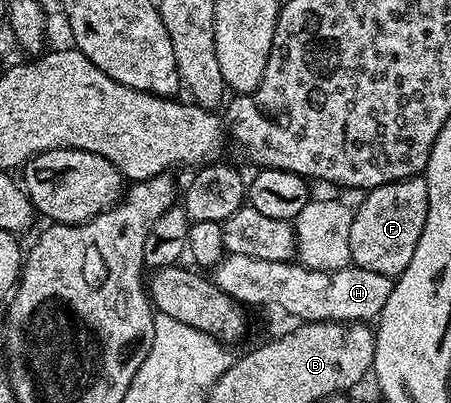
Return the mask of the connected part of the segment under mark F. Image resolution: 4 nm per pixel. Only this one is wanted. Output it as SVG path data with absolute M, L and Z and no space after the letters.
M425 175L407 180L388 182L365 193L359 208L353 209L352 230L348 234L350 264L355 268L372 270L397 278L412 262L412 253L424 234L424 222L428 218L428 186Z

